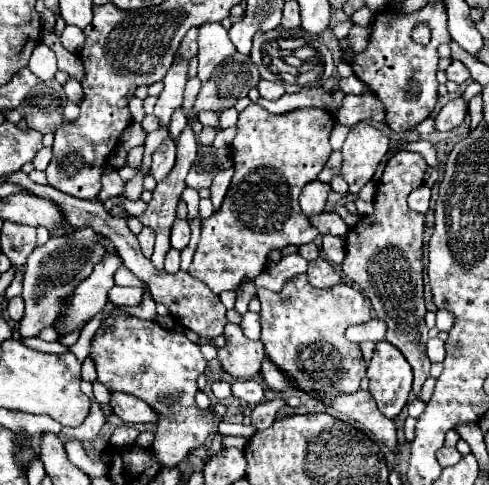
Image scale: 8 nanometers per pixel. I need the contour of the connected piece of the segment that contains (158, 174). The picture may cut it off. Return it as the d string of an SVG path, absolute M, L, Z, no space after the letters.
M168 136L152 154L152 176L156 180L164 180L164 176L168 176L168 172L174 168L174 162L176 162L176 144Z

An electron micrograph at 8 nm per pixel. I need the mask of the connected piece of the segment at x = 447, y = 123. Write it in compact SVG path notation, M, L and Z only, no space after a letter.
M456 98L456 100L450 100L446 106L440 108L440 112L436 114L434 118L434 128L438 132L444 132L444 130L454 130L456 126L460 126L466 118L466 106L464 106L464 100L462 98Z

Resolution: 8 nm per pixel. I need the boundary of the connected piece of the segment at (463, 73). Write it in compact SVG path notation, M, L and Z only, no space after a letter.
M452 60L452 64L448 66L446 74L448 74L448 80L452 80L452 82L456 82L456 84L460 84L460 86L470 80L468 68L466 68L462 62L458 62L458 60Z

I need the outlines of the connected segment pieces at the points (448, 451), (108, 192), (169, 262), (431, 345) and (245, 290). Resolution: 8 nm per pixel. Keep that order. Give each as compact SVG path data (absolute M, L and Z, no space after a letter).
M440 448L438 450L438 454L436 454L436 458L438 458L438 462L440 462L440 466L442 468L446 468L446 466L454 466L454 464L458 464L460 462L460 452L456 450L456 448Z
M116 170L104 174L104 176L102 176L102 192L100 192L94 200L98 200L98 202L106 202L106 200L112 198L112 196L120 196L122 190L124 190L124 184L126 184L126 182L118 176Z
M174 248L168 250L166 260L164 260L164 270L170 272L170 274L174 274L174 272L180 270L180 250L174 250Z
M438 337L430 338L427 341L426 353L432 363L442 363L445 355L445 343Z
M248 282L248 284L242 284L236 292L238 292L238 297L236 298L235 309L238 313L246 313L250 300L256 296L256 288L252 282Z

